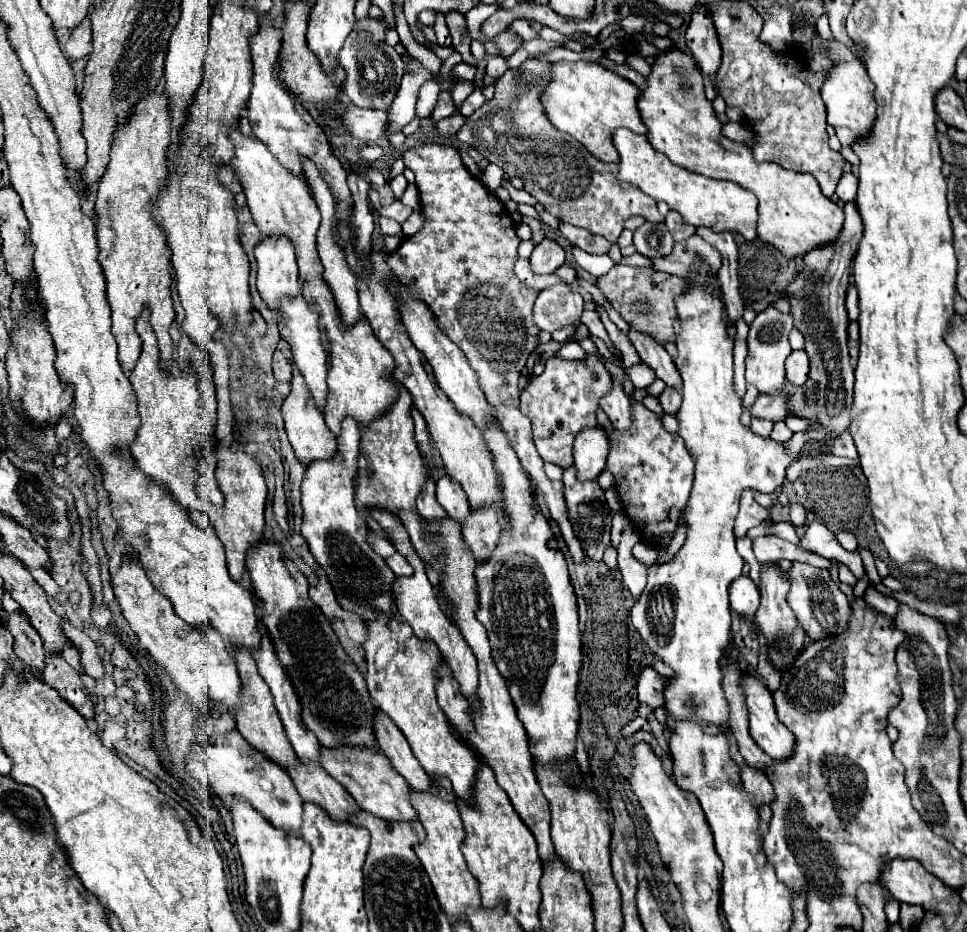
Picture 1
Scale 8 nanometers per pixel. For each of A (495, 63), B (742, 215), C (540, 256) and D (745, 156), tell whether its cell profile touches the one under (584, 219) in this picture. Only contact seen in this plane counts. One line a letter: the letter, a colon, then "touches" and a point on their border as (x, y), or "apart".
A: touches (503, 72)
B: touches (634, 184)
C: apart
D: apart

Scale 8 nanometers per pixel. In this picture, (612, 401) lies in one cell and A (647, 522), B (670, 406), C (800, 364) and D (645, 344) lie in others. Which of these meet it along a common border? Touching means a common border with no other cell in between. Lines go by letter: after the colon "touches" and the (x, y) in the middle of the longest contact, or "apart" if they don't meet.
A: touches (630, 420)
B: apart
C: apart
D: apart

